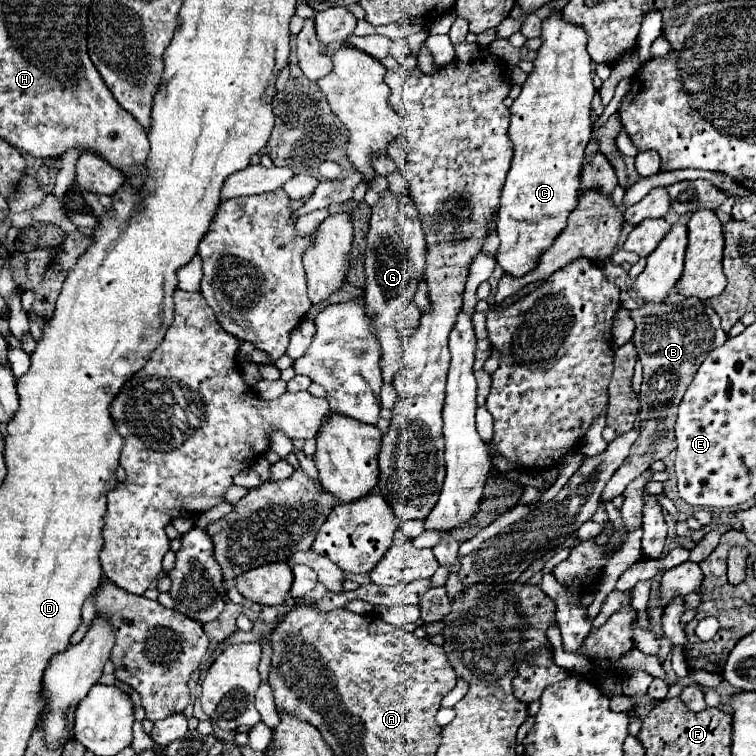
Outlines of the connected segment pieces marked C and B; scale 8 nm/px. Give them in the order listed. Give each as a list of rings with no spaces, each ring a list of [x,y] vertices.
[[[561,12],[551,14],[543,22],[543,46],[533,62],[535,70],[523,84],[521,94],[515,98],[511,110],[509,138],[513,142],[513,162],[507,174],[505,188],[501,192],[501,206],[497,214],[497,234],[501,238],[501,248],[497,254],[497,264],[513,278],[531,272],[539,256],[555,242],[559,232],[567,226],[569,214],[577,208],[581,196],[579,176],[583,172],[585,148],[591,140],[591,100],[595,96],[595,86],[591,80],[591,58],[587,54],[587,32],[581,26],[573,26],[563,20]]]
[[[687,298],[683,304],[643,304],[639,310],[631,312],[637,324],[633,344],[637,348],[637,358],[643,364],[643,382],[639,392],[639,440],[631,446],[629,456],[621,468],[613,474],[603,490],[605,500],[619,496],[637,476],[641,476],[657,460],[663,460],[675,450],[675,412],[677,406],[691,384],[699,364],[707,358],[707,352],[715,350],[727,340],[719,324],[719,316],[713,308],[703,304],[699,298]]]

